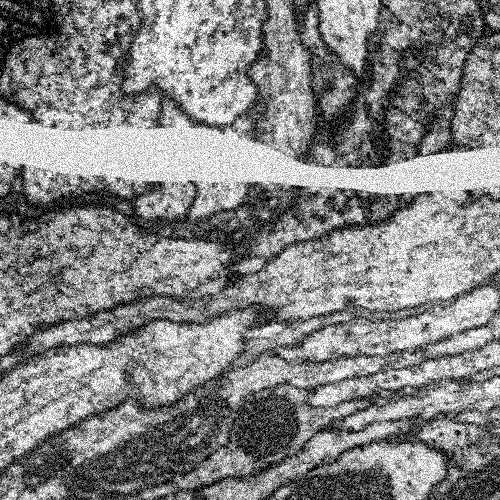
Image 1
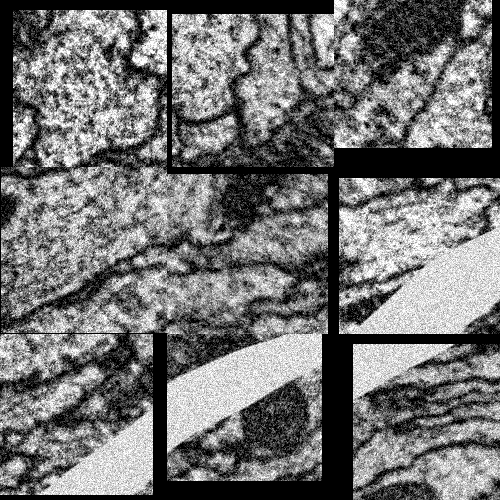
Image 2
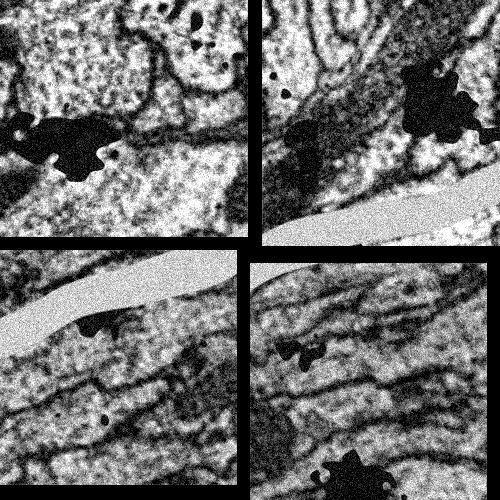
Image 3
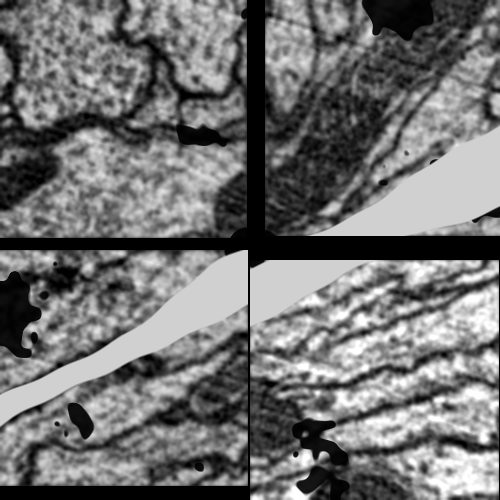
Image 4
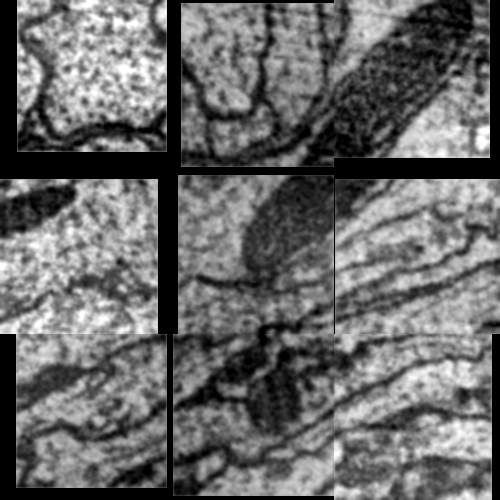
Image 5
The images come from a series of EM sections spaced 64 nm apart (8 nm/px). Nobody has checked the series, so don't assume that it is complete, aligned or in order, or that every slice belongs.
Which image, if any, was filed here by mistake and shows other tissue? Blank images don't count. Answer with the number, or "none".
none

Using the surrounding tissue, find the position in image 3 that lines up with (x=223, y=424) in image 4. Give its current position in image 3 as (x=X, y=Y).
(x=212, y=432)

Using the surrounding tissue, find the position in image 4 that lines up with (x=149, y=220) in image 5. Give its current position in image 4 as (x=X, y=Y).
(x=141, y=174)

